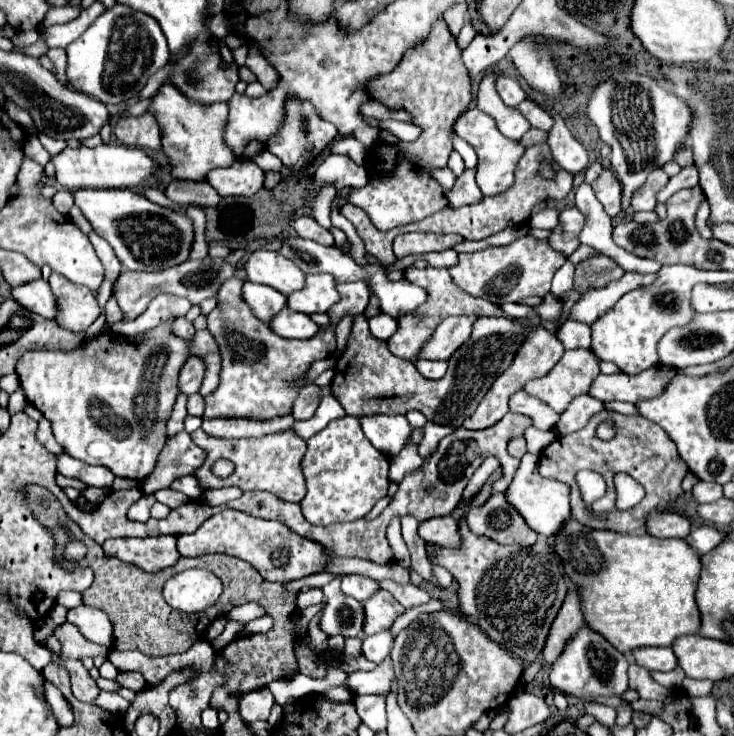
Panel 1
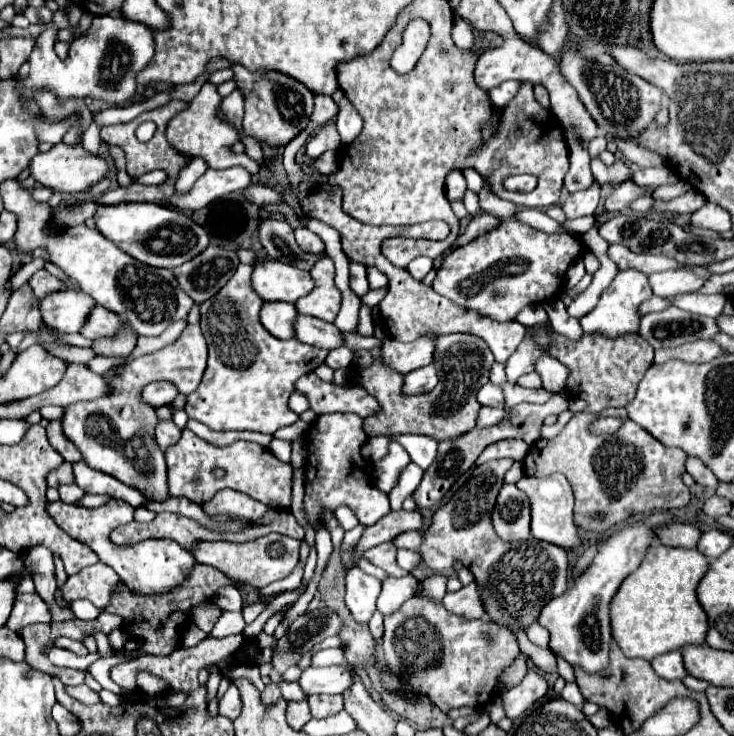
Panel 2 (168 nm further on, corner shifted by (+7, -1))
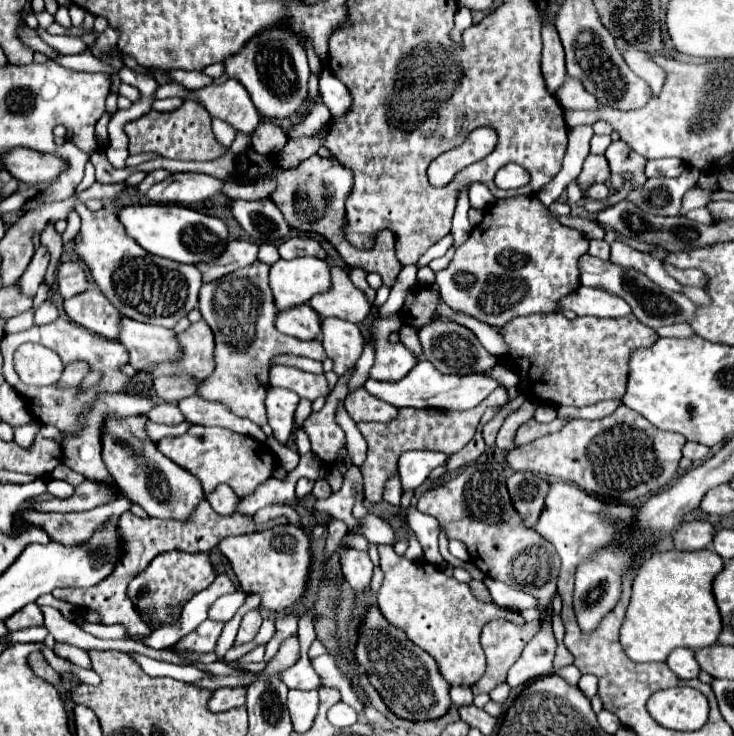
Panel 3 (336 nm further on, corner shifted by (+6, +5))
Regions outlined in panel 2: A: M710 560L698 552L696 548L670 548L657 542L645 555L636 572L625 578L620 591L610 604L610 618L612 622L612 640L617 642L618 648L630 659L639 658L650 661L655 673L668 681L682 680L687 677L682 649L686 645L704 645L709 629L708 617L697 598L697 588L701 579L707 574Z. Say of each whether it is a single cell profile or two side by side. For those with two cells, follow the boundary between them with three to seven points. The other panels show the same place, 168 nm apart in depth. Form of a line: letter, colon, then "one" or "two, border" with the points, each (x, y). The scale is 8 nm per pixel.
A: two, border (681, 650), (665, 652), (655, 656), (650, 661)

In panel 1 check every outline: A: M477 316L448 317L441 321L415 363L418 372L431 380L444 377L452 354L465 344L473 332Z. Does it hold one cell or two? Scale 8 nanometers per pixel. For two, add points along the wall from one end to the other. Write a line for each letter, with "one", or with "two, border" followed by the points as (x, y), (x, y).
A: two, border (419, 359), (446, 359), (448, 361)

